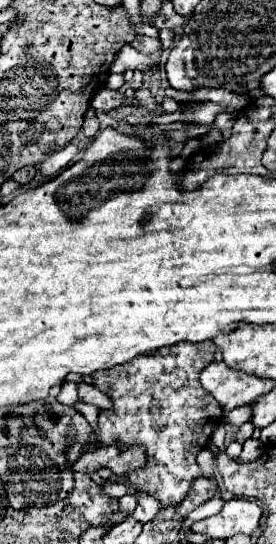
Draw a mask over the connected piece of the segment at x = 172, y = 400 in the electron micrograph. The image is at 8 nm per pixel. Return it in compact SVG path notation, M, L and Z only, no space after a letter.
M213 341L175 343L175 347L163 347L151 355L141 355L125 365L91 375L93 385L113 401L111 409L99 411L95 443L99 447L143 447L147 453L145 467L129 469L127 481L133 489L159 499L163 507L181 503L191 481L203 475L195 457L205 449L223 415L219 403L199 383L199 373L213 361L215 351L217 345Z

